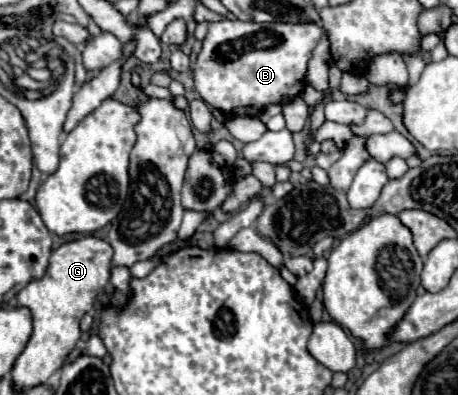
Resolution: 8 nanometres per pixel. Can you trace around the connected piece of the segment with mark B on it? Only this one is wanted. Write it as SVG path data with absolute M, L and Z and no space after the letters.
M239 20L211 22L203 40L203 48L193 64L195 90L205 104L221 110L225 116L259 116L267 104L283 104L303 92L307 62L321 38L321 30L323 28L319 24L257 24Z

